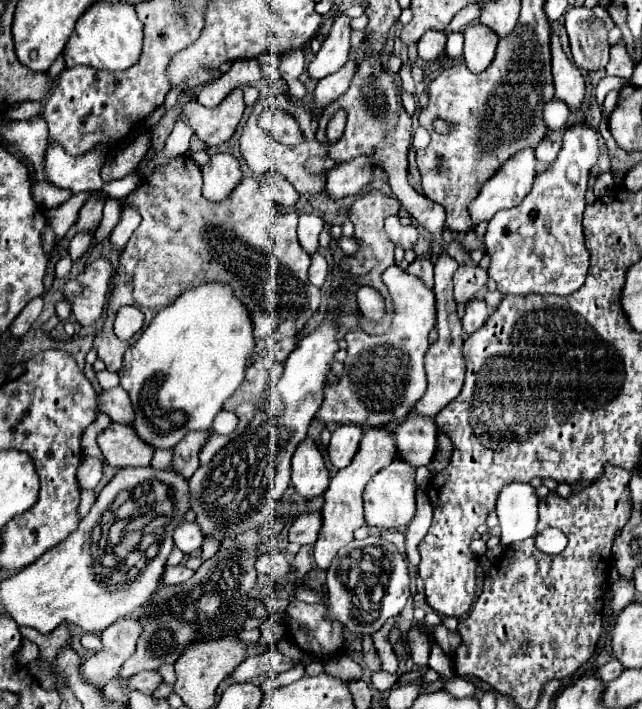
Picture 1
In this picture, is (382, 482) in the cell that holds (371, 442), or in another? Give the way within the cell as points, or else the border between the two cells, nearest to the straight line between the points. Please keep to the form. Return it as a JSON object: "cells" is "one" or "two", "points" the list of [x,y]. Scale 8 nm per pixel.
{"cells":"two","points":[[366,525],[363,505],[365,489],[370,480],[380,470],[392,464],[394,458],[398,455]]}

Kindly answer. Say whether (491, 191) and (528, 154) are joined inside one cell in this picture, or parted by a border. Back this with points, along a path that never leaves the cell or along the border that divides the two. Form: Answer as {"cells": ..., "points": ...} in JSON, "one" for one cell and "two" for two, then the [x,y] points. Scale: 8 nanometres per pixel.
{"cells":"one","points":[[513,176]]}

